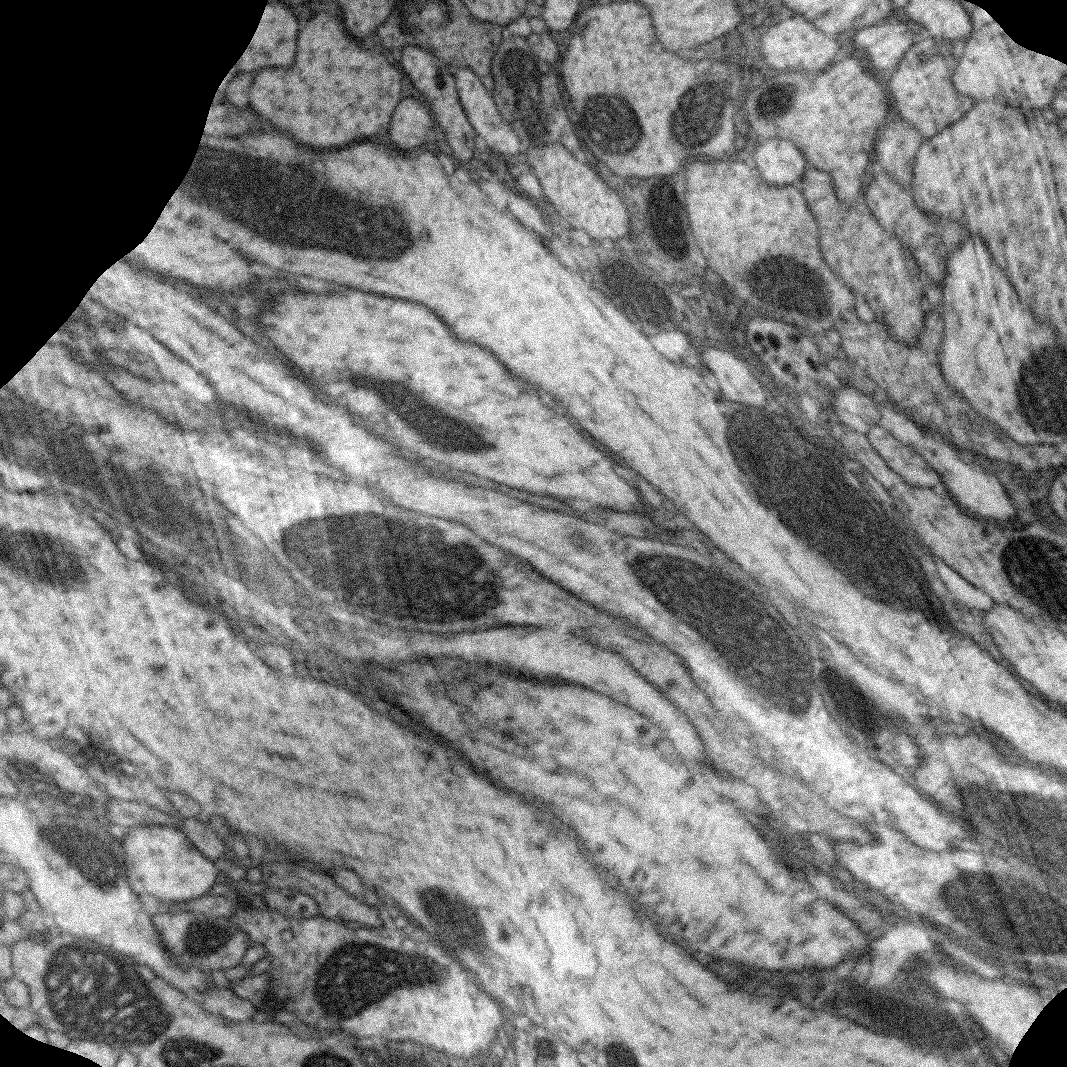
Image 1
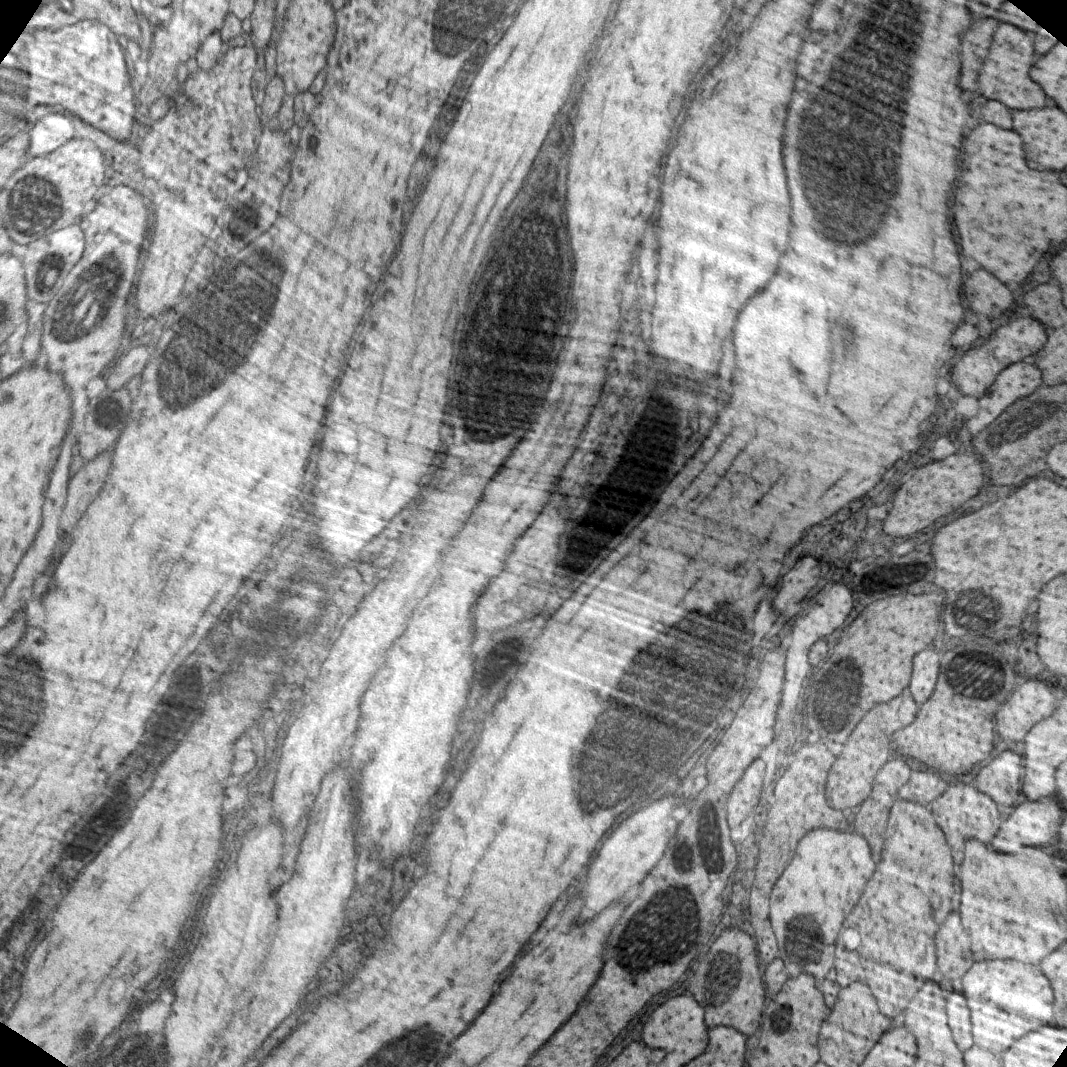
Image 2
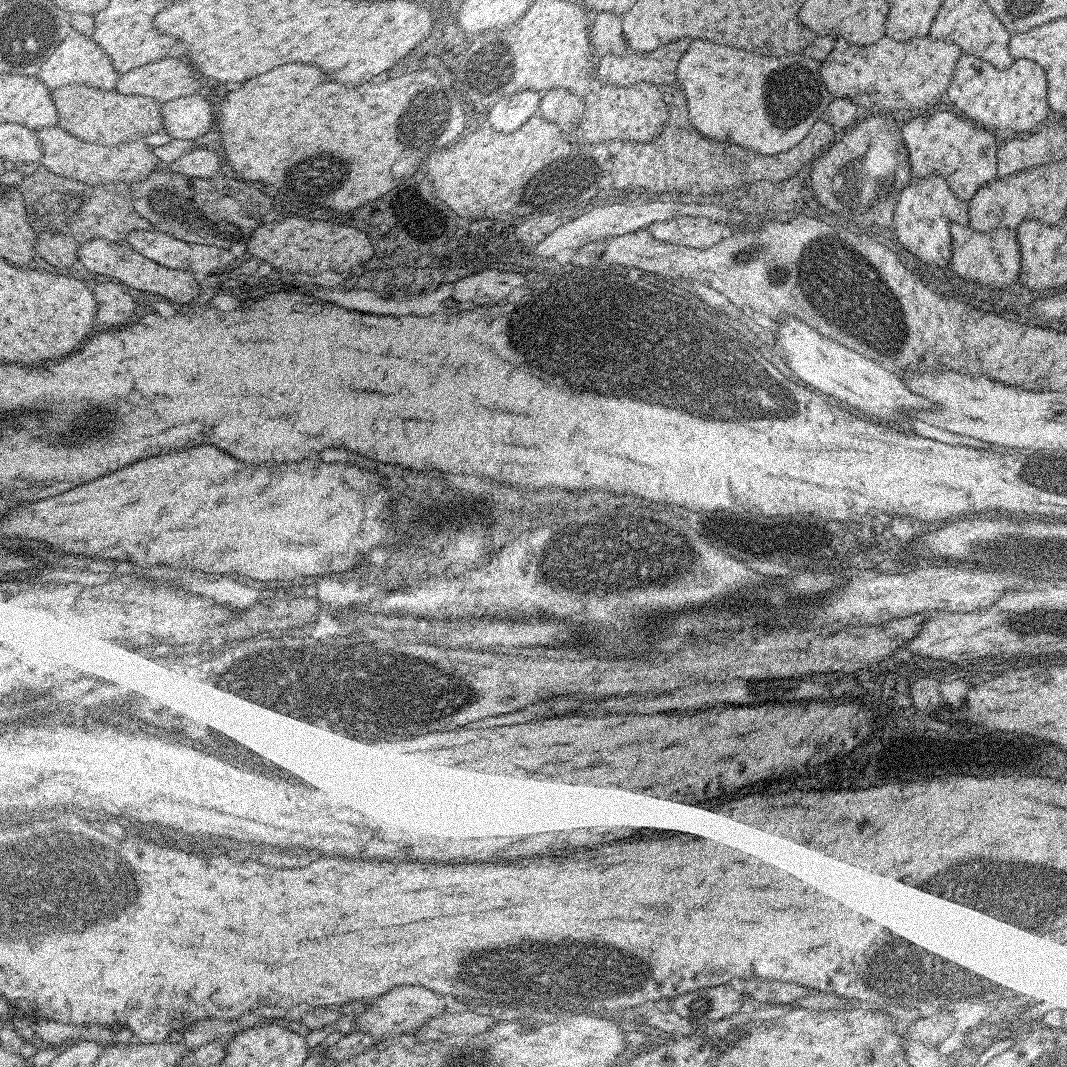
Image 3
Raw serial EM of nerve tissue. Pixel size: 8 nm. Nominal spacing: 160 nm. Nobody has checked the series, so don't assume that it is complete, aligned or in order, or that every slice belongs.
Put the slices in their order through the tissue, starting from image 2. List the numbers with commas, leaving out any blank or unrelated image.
2, 3, 1

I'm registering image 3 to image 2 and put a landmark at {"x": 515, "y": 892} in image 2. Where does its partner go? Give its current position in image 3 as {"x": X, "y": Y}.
{"x": 883, "y": 450}

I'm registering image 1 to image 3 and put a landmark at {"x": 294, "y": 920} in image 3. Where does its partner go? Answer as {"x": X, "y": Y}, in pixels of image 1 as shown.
{"x": 242, "y": 723}

